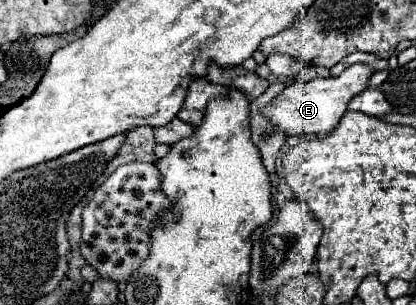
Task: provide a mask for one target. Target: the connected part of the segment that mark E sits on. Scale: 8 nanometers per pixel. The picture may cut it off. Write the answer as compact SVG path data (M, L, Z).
M353 64L351 68L343 70L341 76L329 78L315 78L311 82L295 82L287 86L281 96L277 96L269 106L263 108L263 114L287 134L329 134L337 128L339 120L347 112L347 104L353 96L361 94L367 86L371 76L375 74L373 68L365 64Z

